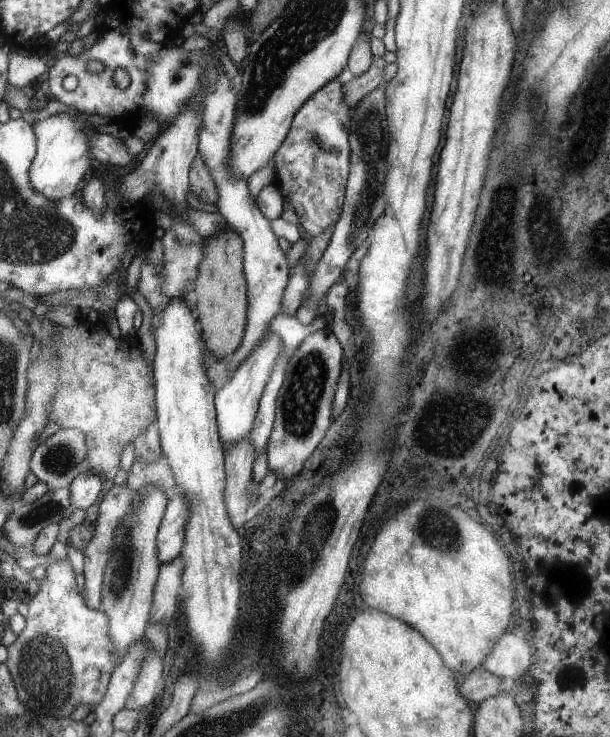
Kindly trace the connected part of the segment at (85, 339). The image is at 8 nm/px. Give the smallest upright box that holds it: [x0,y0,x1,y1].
[49,319,157,478]

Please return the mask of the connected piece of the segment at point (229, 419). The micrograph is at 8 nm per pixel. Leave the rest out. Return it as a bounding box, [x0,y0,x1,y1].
[215,332,282,450]

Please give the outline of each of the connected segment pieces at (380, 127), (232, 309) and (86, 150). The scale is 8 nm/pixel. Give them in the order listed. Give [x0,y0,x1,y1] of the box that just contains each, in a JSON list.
[[297,81,389,326],[194,225,250,359],[28,112,96,201]]

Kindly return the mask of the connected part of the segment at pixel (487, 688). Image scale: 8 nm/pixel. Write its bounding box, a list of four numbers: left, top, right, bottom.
[460,666,500,704]

